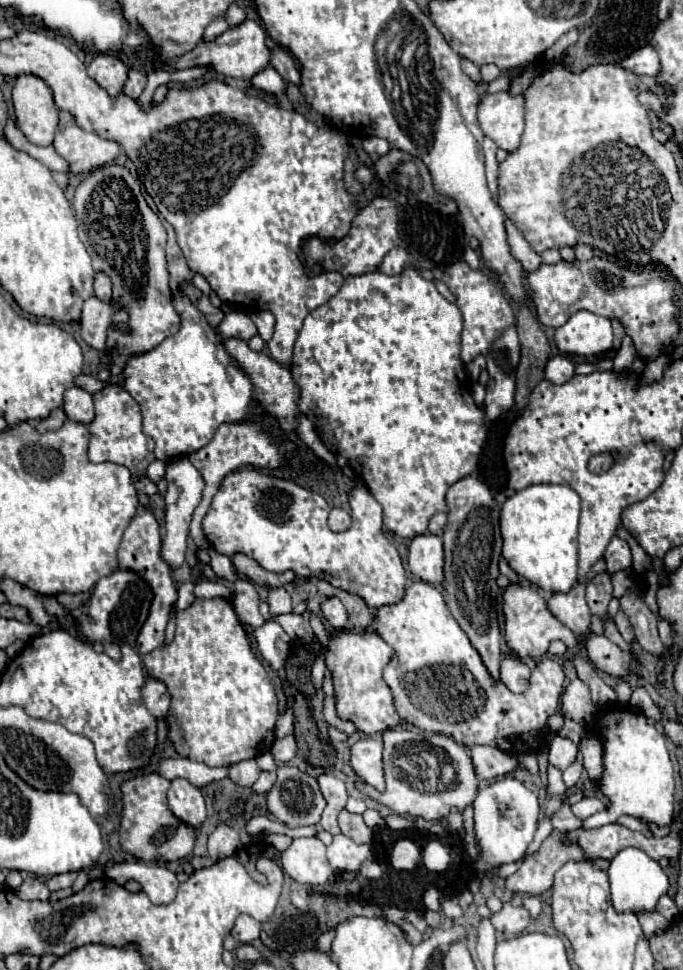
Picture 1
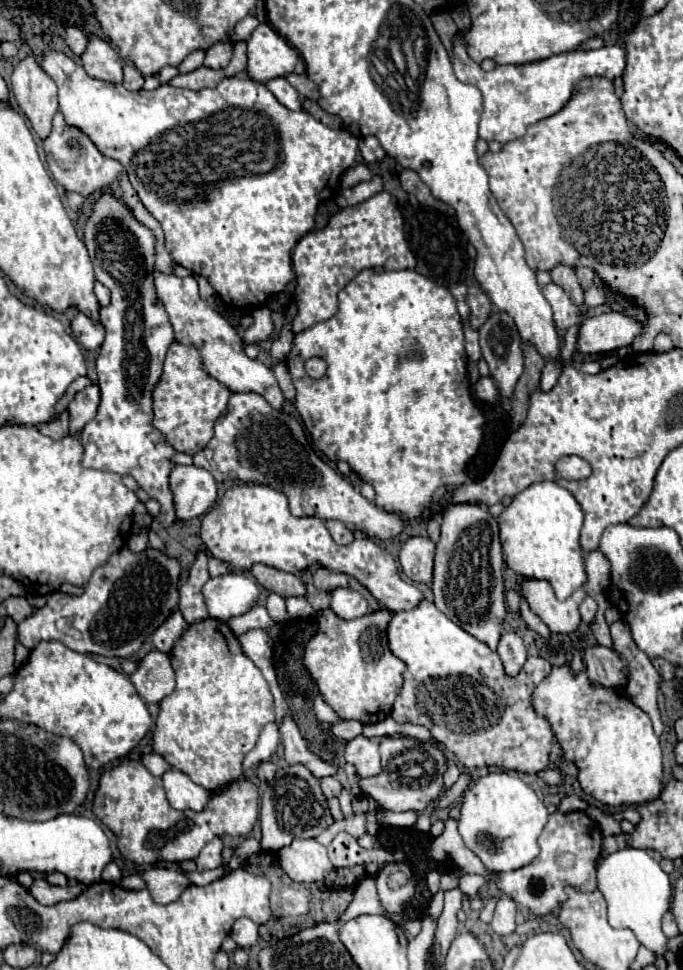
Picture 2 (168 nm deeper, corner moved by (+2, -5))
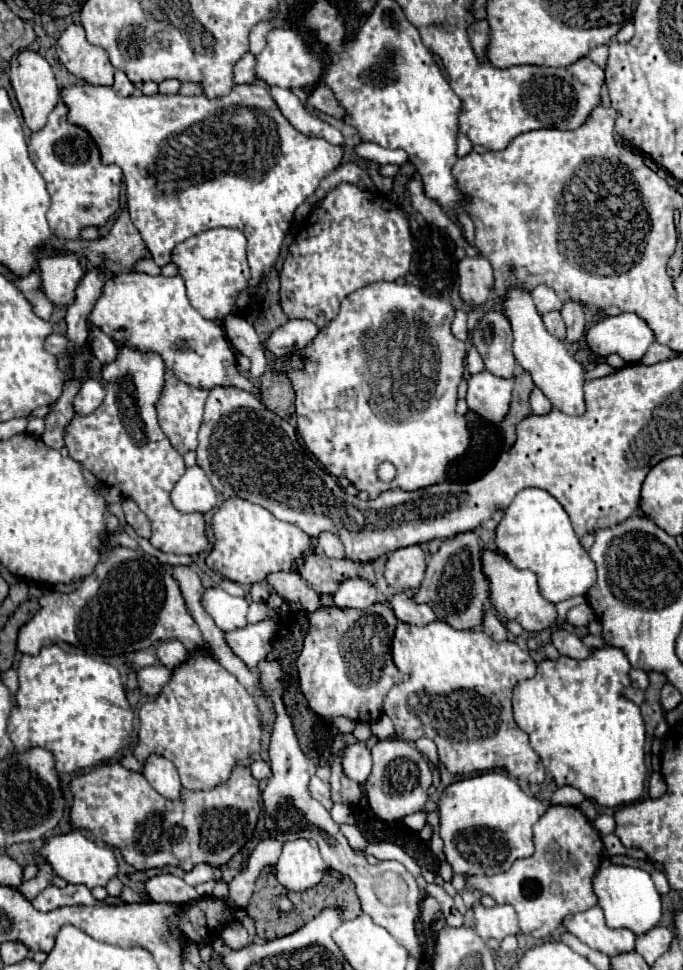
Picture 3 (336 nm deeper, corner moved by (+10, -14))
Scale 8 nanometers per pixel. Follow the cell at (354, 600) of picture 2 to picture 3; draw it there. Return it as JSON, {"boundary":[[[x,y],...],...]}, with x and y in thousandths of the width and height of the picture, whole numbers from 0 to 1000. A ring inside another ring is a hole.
{"boundary":[[[530,597],[504,599],[486,613],[495,628],[536,628],[551,622],[551,609]]]}

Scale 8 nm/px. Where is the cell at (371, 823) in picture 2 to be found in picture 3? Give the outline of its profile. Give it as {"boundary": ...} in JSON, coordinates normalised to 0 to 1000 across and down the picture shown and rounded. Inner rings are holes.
{"boundary":[[[515,766],[507,770],[501,780],[501,793],[504,799],[521,805],[524,809],[533,809],[542,795],[545,795],[545,780],[533,766]]]}

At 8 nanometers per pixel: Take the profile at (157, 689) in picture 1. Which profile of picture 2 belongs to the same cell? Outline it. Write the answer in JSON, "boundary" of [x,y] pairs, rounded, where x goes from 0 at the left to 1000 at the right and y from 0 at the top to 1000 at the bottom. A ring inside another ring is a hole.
{"boundary":[[[231,670],[217,672],[202,685],[202,691],[190,697],[190,703],[214,724],[231,726],[255,711],[255,691],[249,689],[249,678]]]}

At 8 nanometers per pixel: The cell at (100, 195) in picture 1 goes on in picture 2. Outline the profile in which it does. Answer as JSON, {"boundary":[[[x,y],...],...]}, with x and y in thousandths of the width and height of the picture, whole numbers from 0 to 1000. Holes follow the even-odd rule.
{"boundary":[[[149,200],[126,229],[123,243],[138,282],[164,299],[164,311],[146,320],[146,332],[155,340],[155,351],[141,369],[149,414],[138,433],[117,445],[117,456],[126,464],[120,478],[126,482],[193,491],[220,513],[234,518],[231,536],[237,544],[249,544],[261,538],[246,501],[258,464],[223,439],[223,402],[237,388],[240,367],[255,353],[255,342],[246,324],[228,311],[225,241],[196,227],[176,204]]]}

